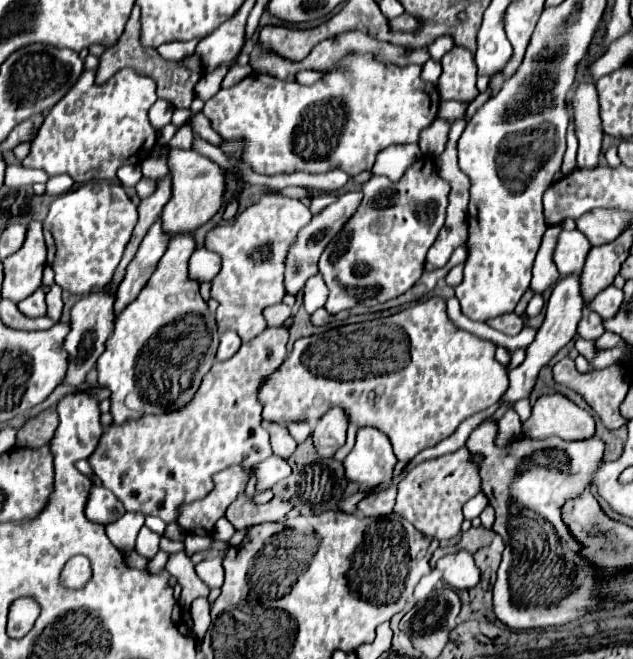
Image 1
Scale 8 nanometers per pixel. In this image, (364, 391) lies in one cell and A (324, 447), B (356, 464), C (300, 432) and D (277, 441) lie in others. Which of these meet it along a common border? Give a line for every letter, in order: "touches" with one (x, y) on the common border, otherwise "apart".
A: touches (332, 408)
B: touches (386, 435)
C: touches (300, 421)
D: touches (274, 422)

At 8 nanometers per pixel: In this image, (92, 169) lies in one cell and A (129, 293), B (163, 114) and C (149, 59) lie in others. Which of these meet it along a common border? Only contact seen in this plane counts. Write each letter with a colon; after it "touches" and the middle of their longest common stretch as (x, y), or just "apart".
A: apart
B: touches (148, 116)
C: touches (134, 71)

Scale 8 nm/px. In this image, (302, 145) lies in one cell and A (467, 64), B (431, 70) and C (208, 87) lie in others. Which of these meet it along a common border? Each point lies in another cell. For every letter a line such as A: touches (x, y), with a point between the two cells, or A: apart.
A: touches (438, 92)
B: touches (423, 79)
C: touches (213, 95)

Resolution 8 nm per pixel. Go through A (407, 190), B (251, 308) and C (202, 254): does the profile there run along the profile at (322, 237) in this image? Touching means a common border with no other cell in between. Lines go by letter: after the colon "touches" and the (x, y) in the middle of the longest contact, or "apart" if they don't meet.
A: touches (340, 230)
B: touches (288, 252)
C: apart

